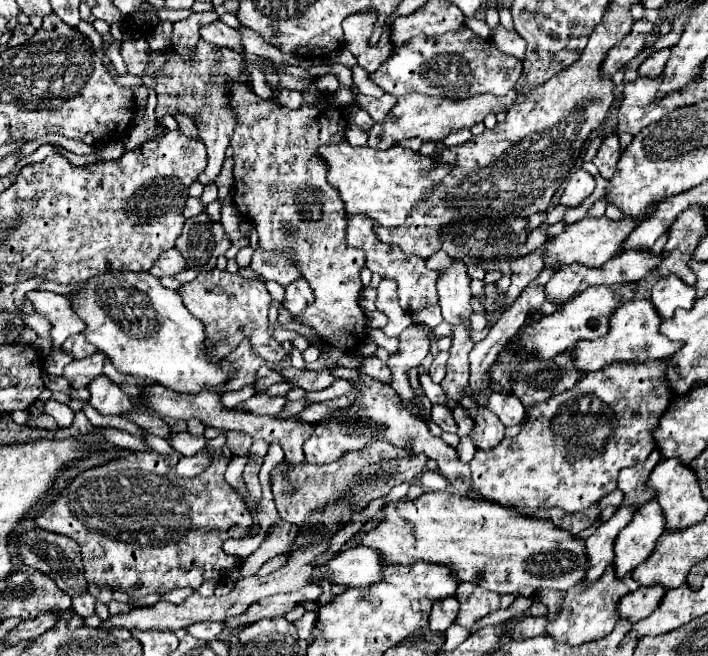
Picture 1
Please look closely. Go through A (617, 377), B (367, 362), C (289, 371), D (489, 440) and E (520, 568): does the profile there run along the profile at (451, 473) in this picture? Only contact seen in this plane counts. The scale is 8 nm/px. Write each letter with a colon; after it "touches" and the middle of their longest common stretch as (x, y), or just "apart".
A: touches (470, 474)
B: touches (372, 377)
C: touches (333, 374)
D: apart
E: touches (459, 492)

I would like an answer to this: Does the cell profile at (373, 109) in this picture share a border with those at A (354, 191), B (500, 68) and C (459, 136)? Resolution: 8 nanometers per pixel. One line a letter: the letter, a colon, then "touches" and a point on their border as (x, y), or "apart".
A: apart
B: touches (391, 93)
C: apart

